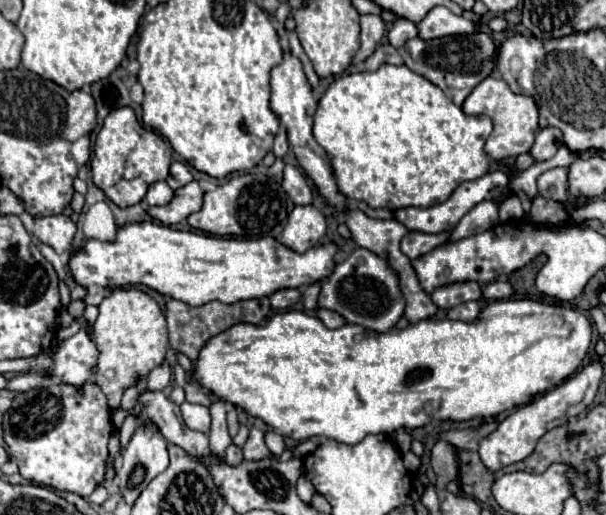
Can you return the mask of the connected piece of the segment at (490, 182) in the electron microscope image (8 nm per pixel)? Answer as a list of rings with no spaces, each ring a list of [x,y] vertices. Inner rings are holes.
[[[490,171],[480,179],[462,183],[444,203],[440,205],[432,205],[428,209],[418,209],[418,207],[406,207],[406,209],[398,209],[396,211],[396,219],[400,223],[404,223],[410,231],[422,231],[422,233],[442,233],[442,231],[452,231],[456,227],[456,223],[470,211],[474,209],[478,203],[482,201],[494,201],[494,203],[502,203],[502,191],[508,185],[508,175],[504,171]]]

